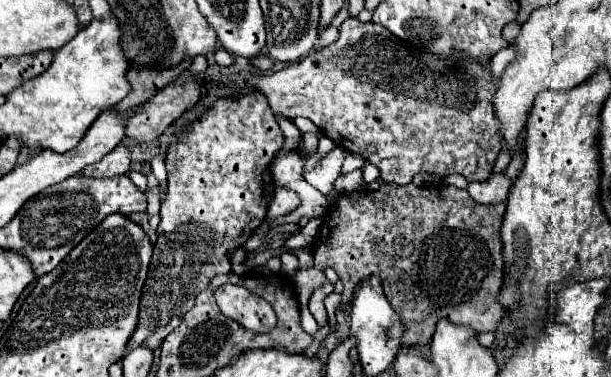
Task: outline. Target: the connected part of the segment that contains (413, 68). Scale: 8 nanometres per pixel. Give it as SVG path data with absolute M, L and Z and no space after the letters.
M348 18L340 26L340 38L326 46L324 50L310 52L308 58L290 64L274 74L250 76L236 74L228 76L218 72L214 76L200 78L204 94L216 86L252 86L266 94L272 112L286 118L304 116L310 118L328 138L342 146L342 150L360 154L364 160L372 162L380 170L380 178L392 184L410 184L412 176L418 172L430 172L438 176L462 174L468 182L488 180L492 174L496 156L500 154L500 124L496 124L492 96L496 92L498 78L492 76L490 66L484 66L484 98L482 98L482 64L458 56L446 60L446 56L430 56L422 48L416 48L396 36L392 36L384 26L374 22L360 22L358 18Z

